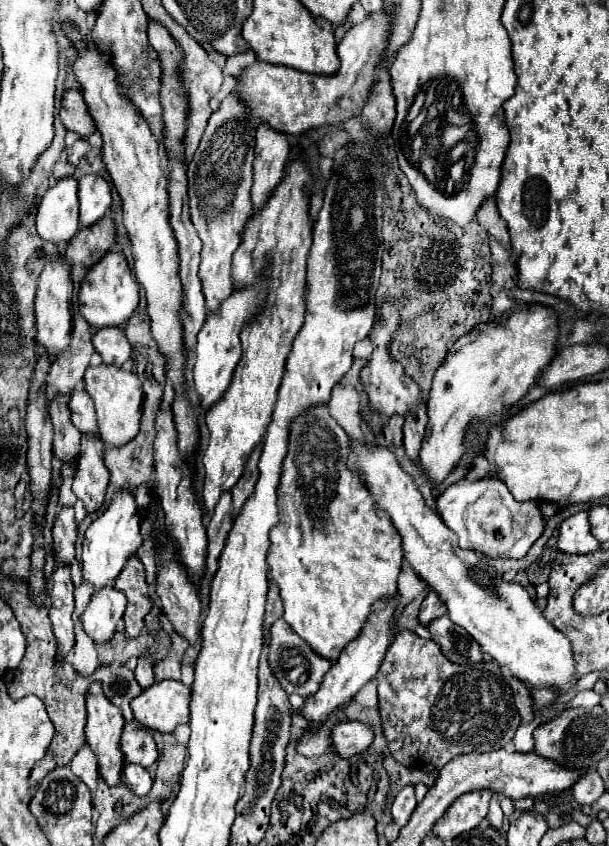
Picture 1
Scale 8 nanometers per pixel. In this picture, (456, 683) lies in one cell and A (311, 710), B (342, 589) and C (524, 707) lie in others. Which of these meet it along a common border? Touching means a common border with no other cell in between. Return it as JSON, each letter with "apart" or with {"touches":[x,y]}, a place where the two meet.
{"A":{"touches":[385,655]},"B":"apart","C":{"touches":[514,702]}}

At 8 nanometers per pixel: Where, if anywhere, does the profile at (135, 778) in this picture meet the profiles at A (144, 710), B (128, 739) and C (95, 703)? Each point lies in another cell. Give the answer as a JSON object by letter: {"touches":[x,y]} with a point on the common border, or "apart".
{"A":"apart","B":{"touches":[136,763]},"C":{"touches":[122,772]}}

